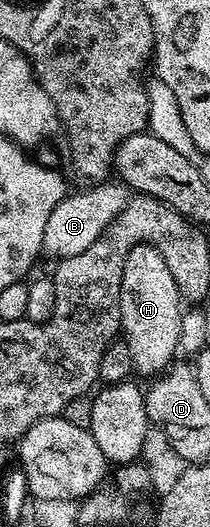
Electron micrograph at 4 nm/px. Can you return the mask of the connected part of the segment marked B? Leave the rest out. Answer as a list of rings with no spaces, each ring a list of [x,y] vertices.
[[[94,183],[83,193],[71,192],[59,203],[56,211],[48,215],[48,223],[44,226],[44,239],[42,240],[43,254],[53,259],[80,255],[80,251],[88,251],[92,243],[100,239],[100,235],[114,221],[116,215],[125,207],[128,200],[128,190],[121,183]]]

